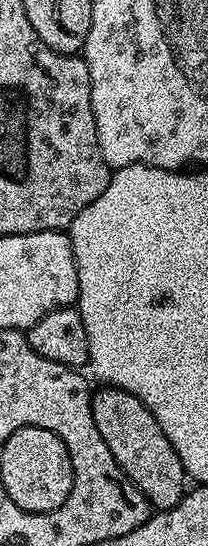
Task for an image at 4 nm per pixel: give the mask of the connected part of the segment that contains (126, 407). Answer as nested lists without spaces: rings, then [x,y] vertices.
[[[106,387],[99,390],[92,394],[92,416],[116,463],[154,510],[169,511],[174,508],[187,490],[187,476],[177,452],[163,429],[159,428],[154,414],[125,390]]]

